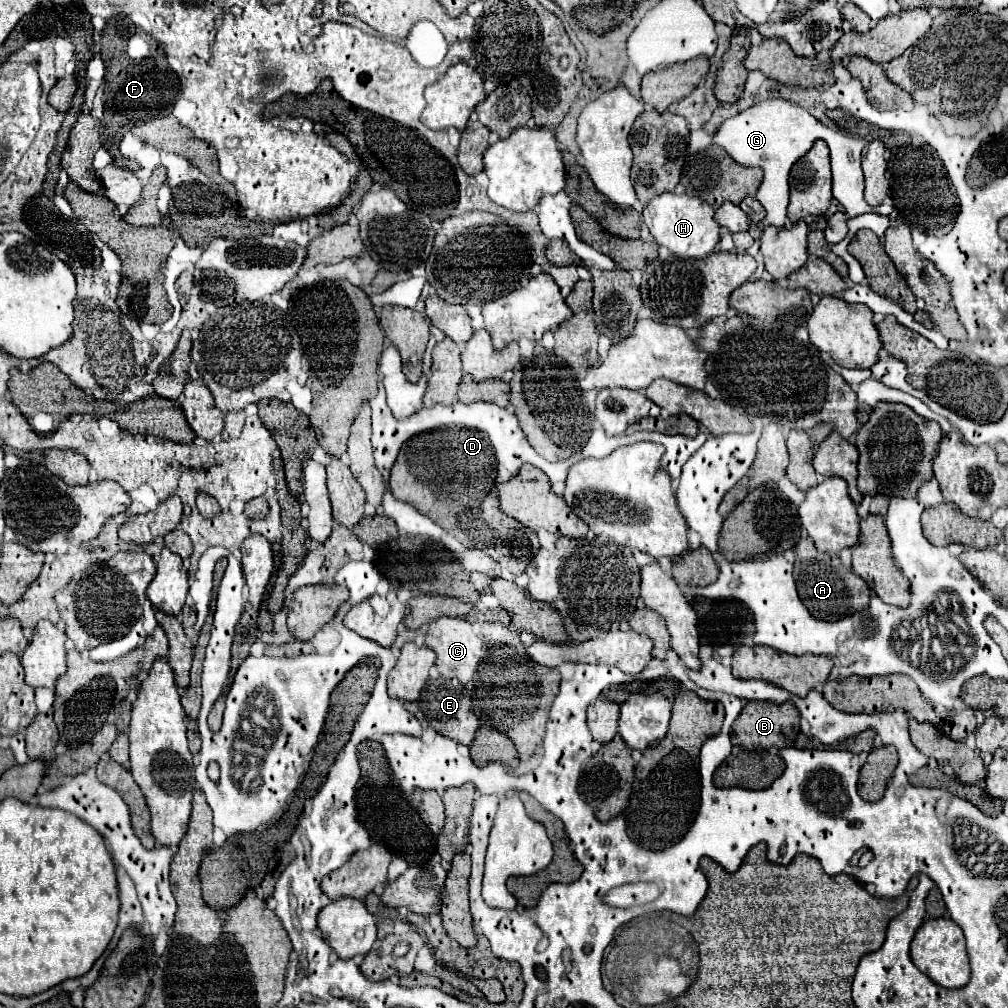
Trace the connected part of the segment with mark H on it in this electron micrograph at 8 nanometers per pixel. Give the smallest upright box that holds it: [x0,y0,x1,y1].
[643,193,719,259]

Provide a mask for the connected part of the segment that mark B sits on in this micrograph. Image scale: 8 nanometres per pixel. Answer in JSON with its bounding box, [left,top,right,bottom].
[731,701,799,749]

